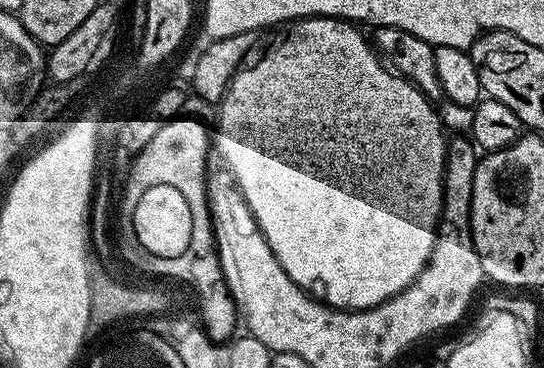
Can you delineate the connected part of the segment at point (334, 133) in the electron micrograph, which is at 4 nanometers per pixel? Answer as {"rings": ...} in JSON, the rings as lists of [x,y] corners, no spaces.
{"rings":[[[301,18],[285,30],[288,31],[284,38],[278,39],[257,62],[249,61],[232,77],[232,83],[218,103],[220,131],[217,134],[215,131],[214,146],[220,149],[231,181],[242,192],[286,276],[307,294],[336,310],[369,310],[414,284],[430,260],[440,225],[440,211],[444,209],[444,165],[448,163],[449,144],[449,139],[444,138],[446,127],[433,102],[414,83],[385,65],[373,43],[364,39],[365,31],[357,23],[342,18]]]}

